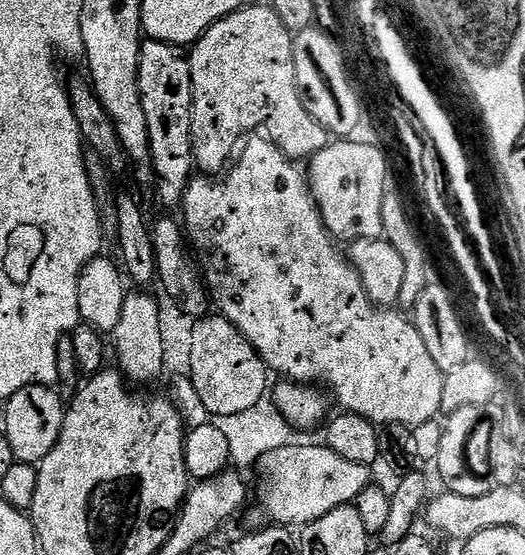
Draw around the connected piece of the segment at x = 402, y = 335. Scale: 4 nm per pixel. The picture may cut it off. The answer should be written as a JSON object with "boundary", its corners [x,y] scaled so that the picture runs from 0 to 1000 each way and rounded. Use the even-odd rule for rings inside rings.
{"boundary":[[[507,249],[476,252],[472,250],[461,261],[459,272],[446,283],[444,294],[415,321],[396,321],[387,314],[373,315],[356,333],[356,346],[345,362],[345,377],[349,375],[345,404],[352,413],[354,431],[368,449],[379,488],[385,492],[400,546],[413,557],[415,568],[444,580],[444,587],[451,587],[451,595],[459,595],[459,602],[467,602],[467,609],[490,631],[490,638],[505,650],[518,672],[533,670],[539,676],[533,679],[579,695],[623,692],[621,705],[629,708],[634,721],[634,712],[638,712],[640,724],[650,732],[648,737],[680,746],[697,757],[709,757],[718,768],[764,764],[771,771],[785,771],[806,760],[830,755],[844,742],[840,703],[848,672],[832,659],[832,652],[825,652],[825,638],[817,638],[817,631],[810,625],[810,609],[802,609],[789,582],[766,560],[754,559],[750,553],[724,555],[703,537],[684,488],[655,456],[651,461],[638,449],[640,434],[615,404],[615,389],[608,384],[608,371],[592,353],[592,333],[579,305],[575,310],[570,305],[575,301],[552,281],[543,279],[516,252]]]}

